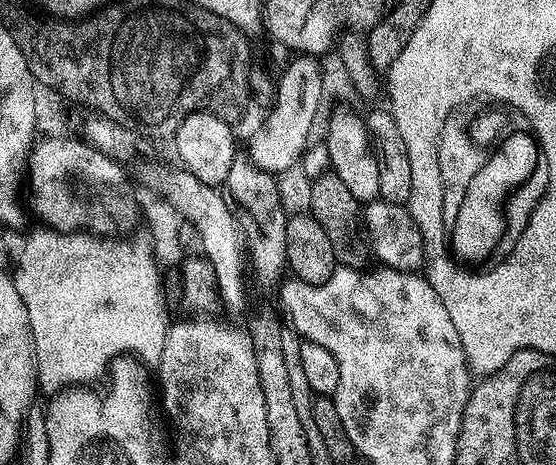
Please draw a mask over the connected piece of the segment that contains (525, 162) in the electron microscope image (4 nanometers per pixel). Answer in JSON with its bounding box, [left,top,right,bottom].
[449,136,540,261]

